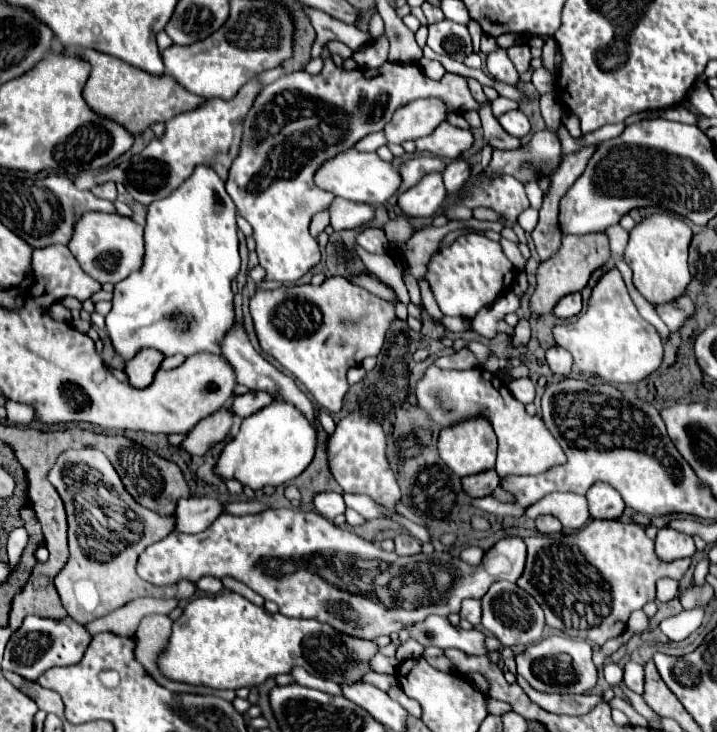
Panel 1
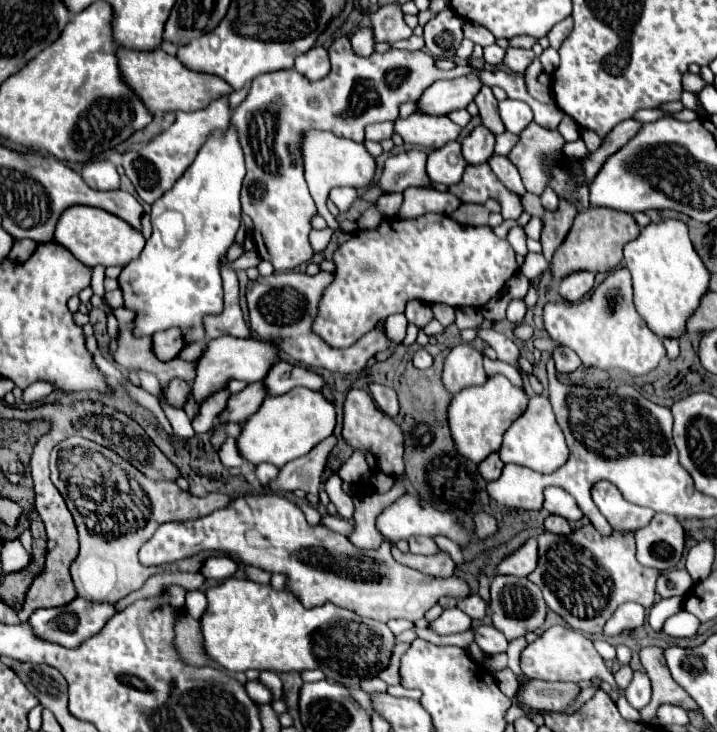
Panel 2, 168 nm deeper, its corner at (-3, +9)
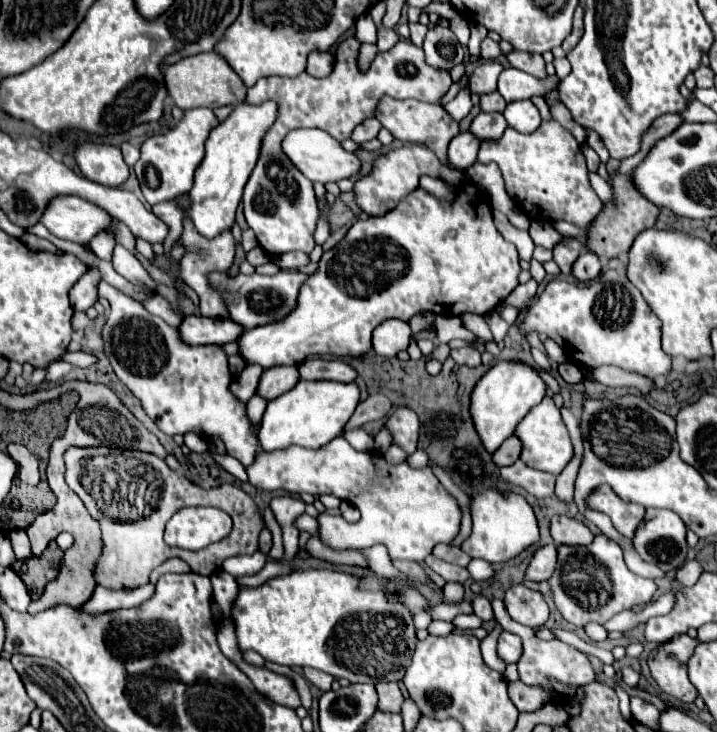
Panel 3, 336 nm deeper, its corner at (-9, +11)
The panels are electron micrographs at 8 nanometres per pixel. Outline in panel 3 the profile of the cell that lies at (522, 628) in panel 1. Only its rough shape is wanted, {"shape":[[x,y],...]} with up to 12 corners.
{"shape":[[524,584],[506,590],[512,620],[540,628],[548,620],[544,596]]}

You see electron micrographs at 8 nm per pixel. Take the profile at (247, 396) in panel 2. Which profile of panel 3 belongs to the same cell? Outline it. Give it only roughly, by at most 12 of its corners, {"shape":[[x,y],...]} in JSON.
{"shape":[[264,370],[256,392],[274,400],[294,388],[298,370]]}

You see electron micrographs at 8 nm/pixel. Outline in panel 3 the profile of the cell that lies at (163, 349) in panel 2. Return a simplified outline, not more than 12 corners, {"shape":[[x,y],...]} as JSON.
{"shape":[[186,316],[178,334],[188,346],[234,342],[232,320]]}

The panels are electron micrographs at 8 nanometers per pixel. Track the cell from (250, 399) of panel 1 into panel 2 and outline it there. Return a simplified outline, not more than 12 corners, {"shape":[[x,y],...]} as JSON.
{"shape":[[280,360],[264,378],[268,394],[296,386],[322,390],[326,380],[304,366]]}

